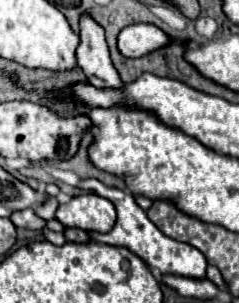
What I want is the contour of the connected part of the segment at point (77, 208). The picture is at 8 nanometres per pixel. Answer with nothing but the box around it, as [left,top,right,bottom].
[54,194,116,232]

